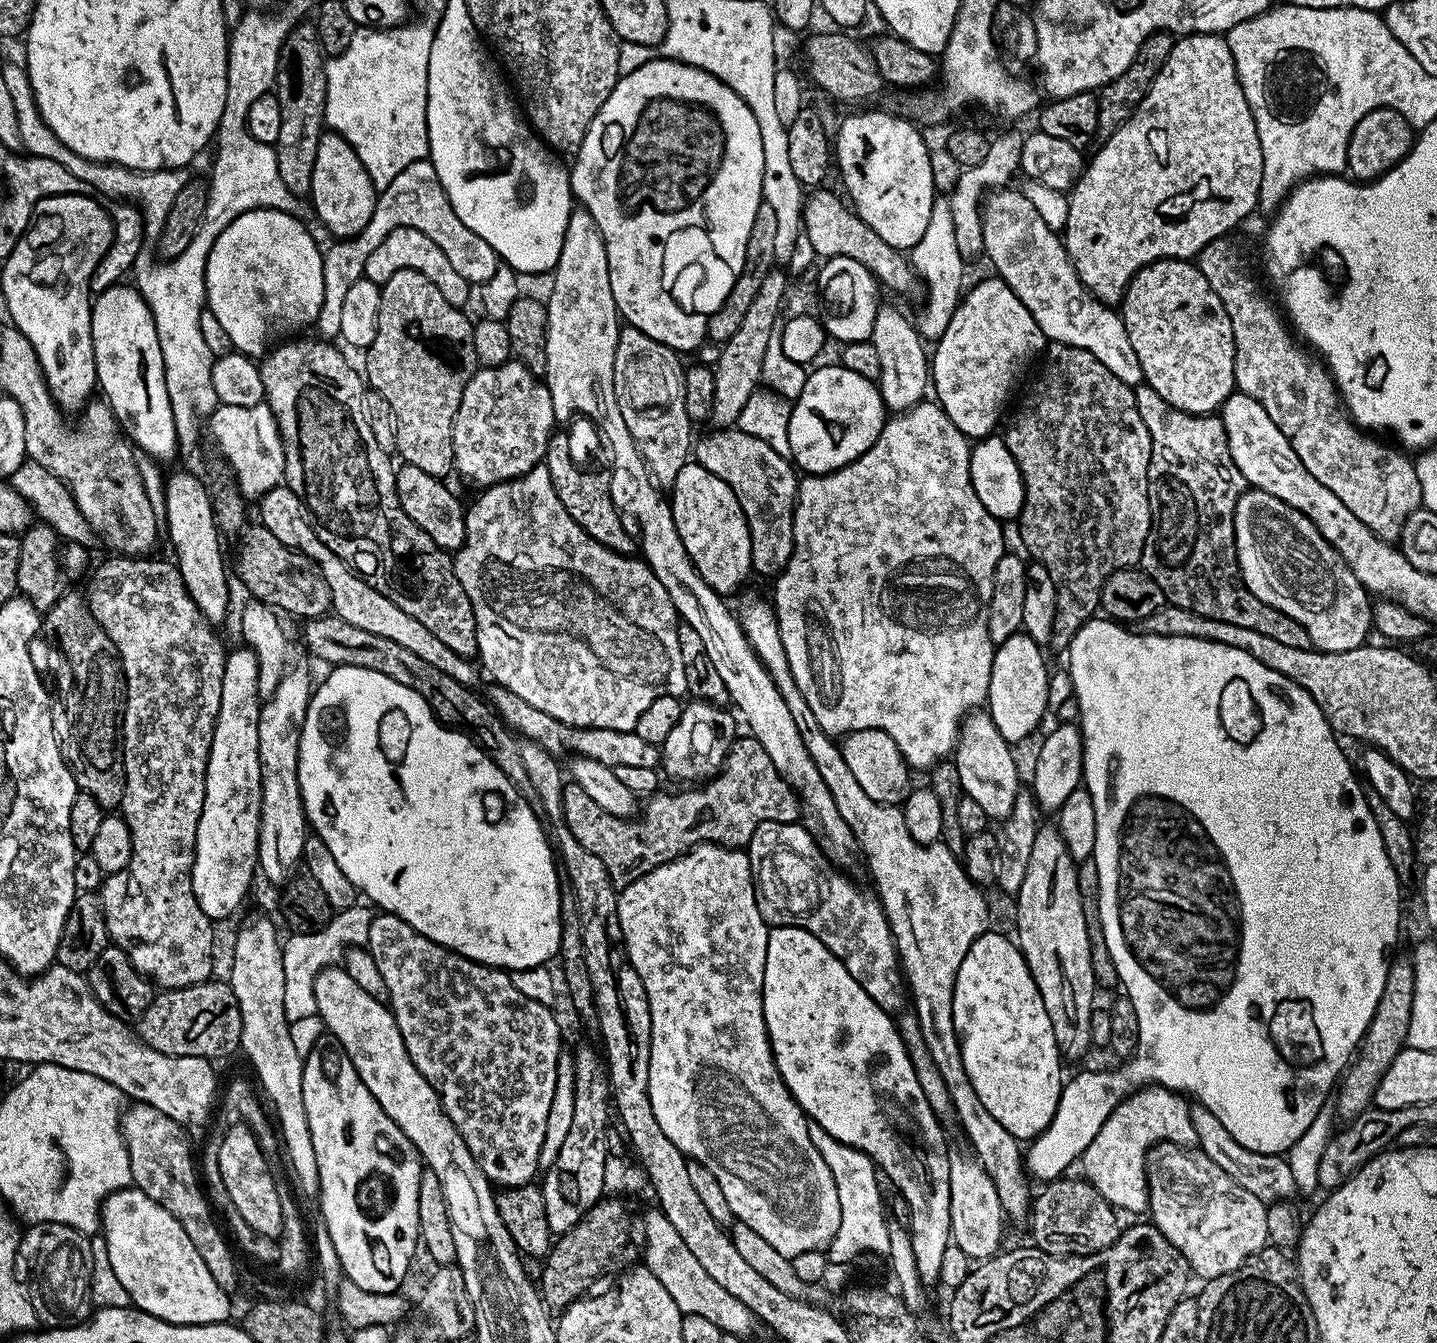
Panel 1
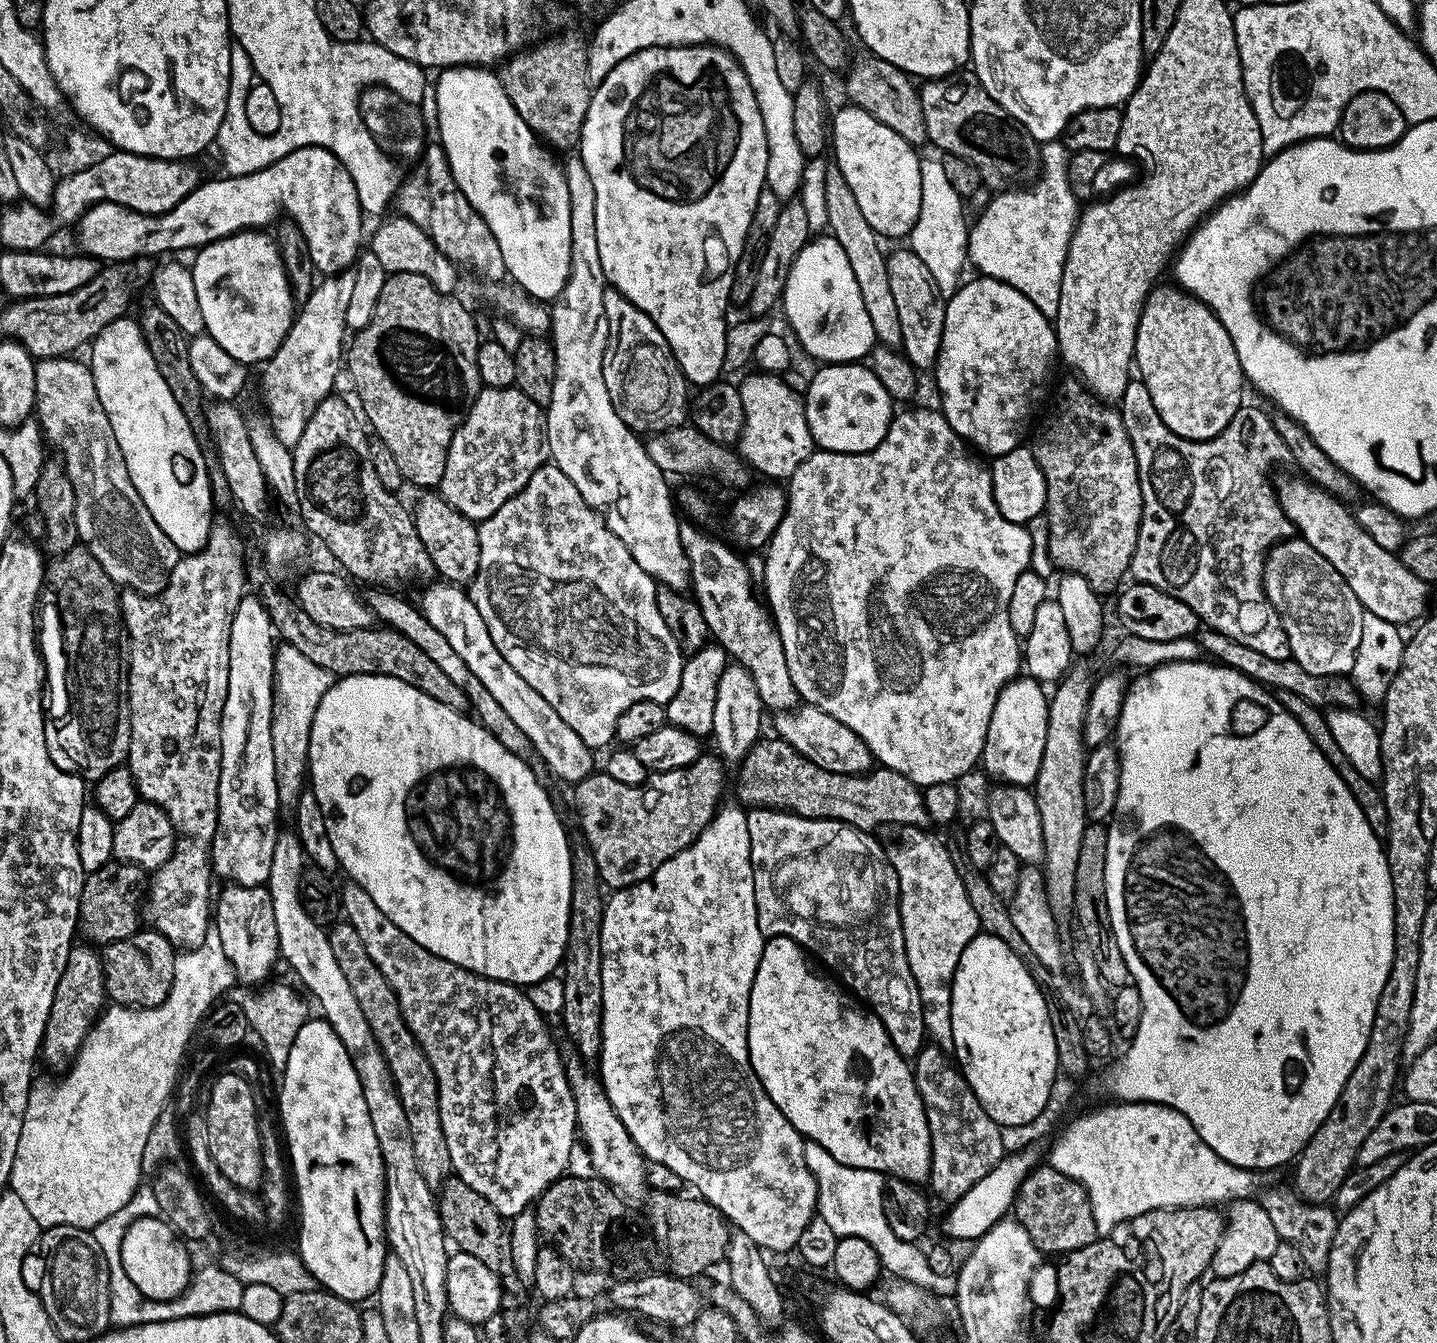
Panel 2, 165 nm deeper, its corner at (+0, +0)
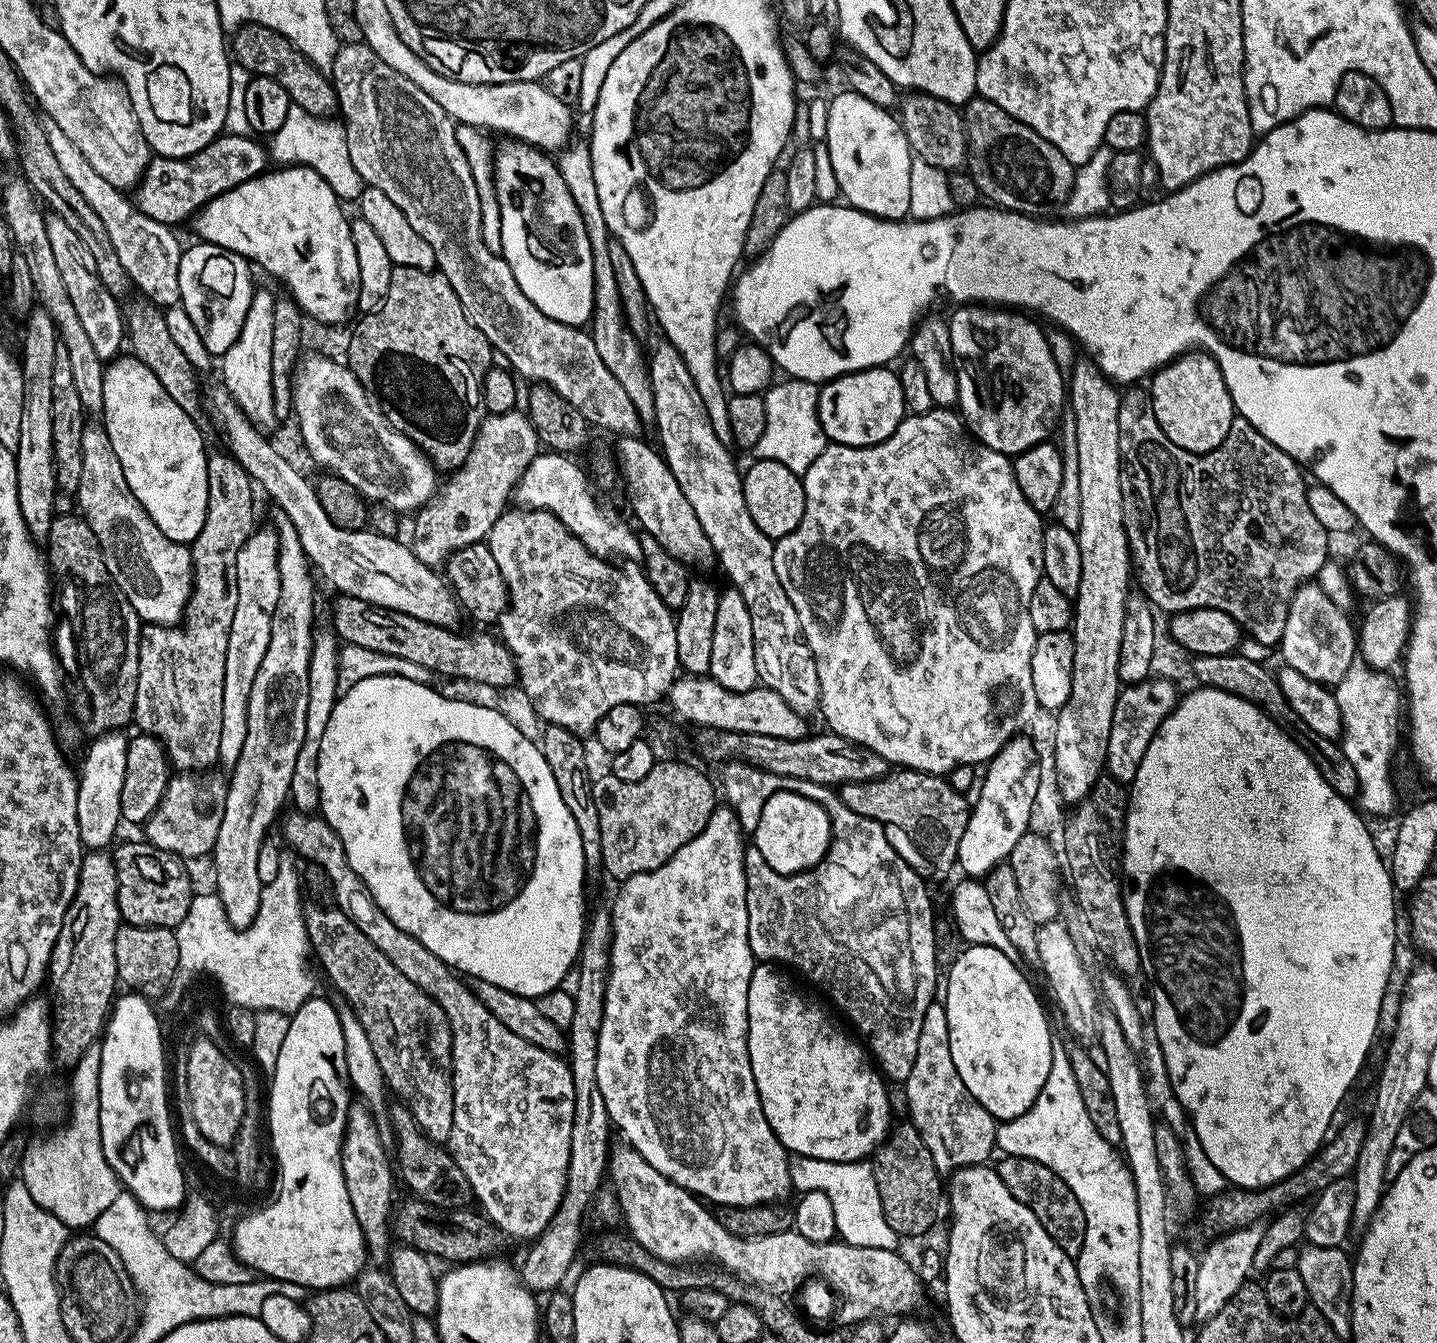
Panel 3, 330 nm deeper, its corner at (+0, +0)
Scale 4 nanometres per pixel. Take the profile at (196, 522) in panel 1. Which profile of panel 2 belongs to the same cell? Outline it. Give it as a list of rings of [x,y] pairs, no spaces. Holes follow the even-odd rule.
[[[128,319],[110,322],[110,326],[100,331],[90,345],[90,367],[94,386],[98,390],[98,402],[102,402],[102,410],[106,410],[110,426],[114,426],[114,438],[118,438],[118,450],[122,450],[122,458],[126,458],[130,482],[134,482],[138,498],[142,498],[146,510],[150,510],[150,518],[158,522],[162,534],[166,534],[166,538],[170,538],[170,542],[174,542],[174,546],[182,554],[197,552],[199,548],[206,546],[214,523],[212,487],[208,477],[209,461],[204,460],[204,452],[200,449],[201,441],[192,433],[186,414],[182,414],[178,402],[174,402],[170,386],[166,386],[154,363],[154,354],[146,350],[139,323],[135,319]]]

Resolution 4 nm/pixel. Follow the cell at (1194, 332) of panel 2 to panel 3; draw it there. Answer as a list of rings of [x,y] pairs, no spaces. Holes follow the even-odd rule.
[[[1203,350],[1185,352],[1163,368],[1157,368],[1151,373],[1151,380],[1154,418],[1158,418],[1158,426],[1162,426],[1166,438],[1170,438],[1174,446],[1182,446],[1182,450],[1191,452],[1209,452],[1220,445],[1226,434],[1230,434],[1237,410],[1213,356]]]

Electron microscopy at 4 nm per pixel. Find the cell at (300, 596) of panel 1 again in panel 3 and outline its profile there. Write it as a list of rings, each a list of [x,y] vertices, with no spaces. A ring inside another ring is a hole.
[[[343,594],[335,598],[337,600],[332,608],[330,627],[344,644],[366,647],[367,650],[380,651],[382,654],[417,663],[437,677],[473,679],[505,690],[517,683],[516,659],[503,640],[495,635],[492,637],[484,632],[472,632],[467,636],[456,628],[443,628],[422,622],[422,618],[410,618],[410,614],[362,602],[362,598]]]

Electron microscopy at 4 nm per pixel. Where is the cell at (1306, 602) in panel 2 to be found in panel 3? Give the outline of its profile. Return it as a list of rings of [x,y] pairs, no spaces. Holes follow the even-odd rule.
[[[1316,582],[1301,583],[1292,596],[1284,637],[1278,645],[1279,651],[1284,651],[1283,663],[1316,683],[1335,686],[1358,658],[1358,632],[1348,617],[1349,613],[1336,606]]]

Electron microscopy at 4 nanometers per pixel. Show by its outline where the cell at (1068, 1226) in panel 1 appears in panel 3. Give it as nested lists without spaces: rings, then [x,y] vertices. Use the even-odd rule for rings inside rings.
[[[1004,1156],[1001,1161],[1001,1164],[995,1165],[995,1170],[1002,1178],[1006,1190],[1010,1190],[1010,1194],[1014,1194],[1014,1198],[1018,1198],[1018,1202],[1022,1202],[1032,1211],[1034,1218],[1038,1218],[1038,1222],[1042,1222],[1046,1234],[1050,1234],[1050,1238],[1054,1238],[1054,1242],[1066,1255],[1077,1257],[1083,1242],[1086,1218],[1082,1206],[1078,1202],[1078,1198],[1074,1198],[1070,1186],[1066,1186],[1066,1182],[1062,1182],[1062,1178],[1058,1178],[1058,1174],[1054,1174],[1054,1170],[1042,1166],[1042,1162],[1034,1162],[1030,1158],[1021,1156]]]

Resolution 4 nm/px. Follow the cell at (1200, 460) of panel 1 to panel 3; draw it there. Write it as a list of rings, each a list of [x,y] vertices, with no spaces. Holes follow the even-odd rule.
[[[1144,386],[1129,387],[1121,395],[1118,410],[1120,485],[1122,486],[1124,529],[1128,539],[1128,551],[1132,557],[1134,576],[1135,579],[1140,579],[1141,589],[1139,588],[1139,591],[1143,593],[1149,604],[1167,614],[1185,612],[1191,608],[1226,610],[1226,614],[1230,614],[1230,618],[1234,618],[1249,637],[1269,646],[1279,645],[1286,630],[1286,614],[1292,596],[1298,591],[1302,582],[1311,581],[1330,560],[1330,554],[1328,554],[1330,533],[1310,511],[1308,505],[1309,485],[1304,484],[1305,473],[1302,471],[1301,465],[1297,464],[1294,458],[1290,458],[1290,454],[1278,450],[1278,446],[1274,446],[1274,442],[1270,442],[1270,438],[1263,436],[1256,427],[1243,418],[1233,419],[1230,434],[1226,434],[1226,438],[1222,438],[1222,442],[1214,450],[1209,452],[1182,450],[1182,446],[1174,446],[1174,442],[1170,442],[1170,438],[1166,438],[1162,426],[1158,426],[1158,418],[1154,418],[1151,391],[1147,387],[1140,387]]]

